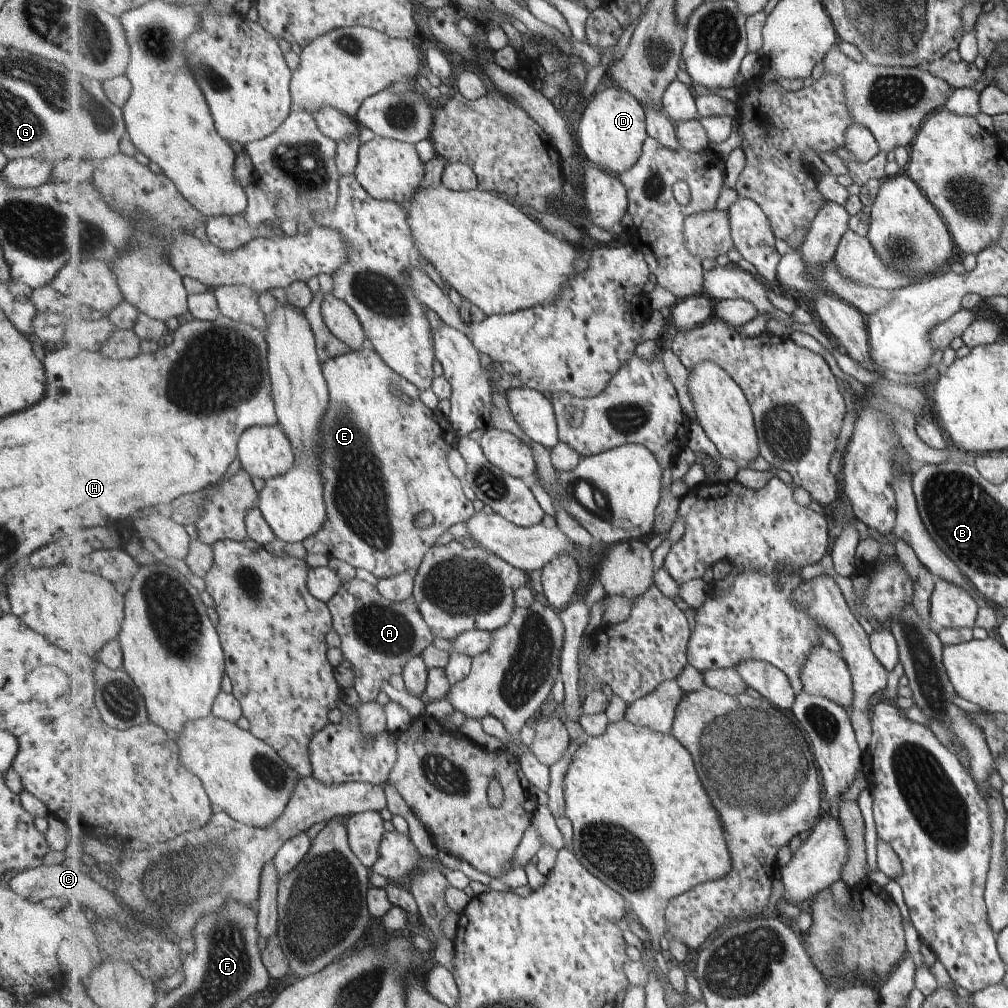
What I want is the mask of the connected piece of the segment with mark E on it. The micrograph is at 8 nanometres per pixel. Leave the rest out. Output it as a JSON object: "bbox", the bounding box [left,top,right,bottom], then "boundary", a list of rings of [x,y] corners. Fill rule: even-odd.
{"bbox":[302,345,476,579],"boundary":[[[366,345],[360,351],[343,355],[342,357],[332,358],[326,360],[323,363],[324,375],[328,379],[328,387],[330,390],[330,401],[327,412],[324,419],[320,424],[320,432],[322,437],[320,438],[320,469],[323,475],[324,482],[324,499],[327,505],[327,520],[323,528],[319,533],[306,538],[303,541],[302,547],[306,551],[324,554],[327,558],[339,558],[349,563],[354,568],[364,568],[373,574],[377,579],[382,579],[388,576],[395,576],[404,572],[416,573],[421,563],[424,561],[425,555],[432,548],[433,544],[437,542],[437,538],[447,532],[453,524],[457,522],[466,522],[476,512],[473,508],[471,494],[463,494],[463,488],[461,488],[461,482],[459,477],[451,470],[448,463],[448,454],[451,448],[447,438],[445,438],[445,430],[443,426],[439,424],[441,420],[433,420],[433,410],[429,408],[420,397],[420,388],[415,386],[412,382],[409,382],[404,376],[401,376],[396,370],[393,370],[389,366],[388,362],[385,362],[384,358],[373,348],[371,345]],[[403,391],[407,396],[411,397],[411,402],[403,402],[398,396]],[[428,510],[434,520],[431,526],[419,529],[415,528],[415,518],[419,512],[425,512]]]}

